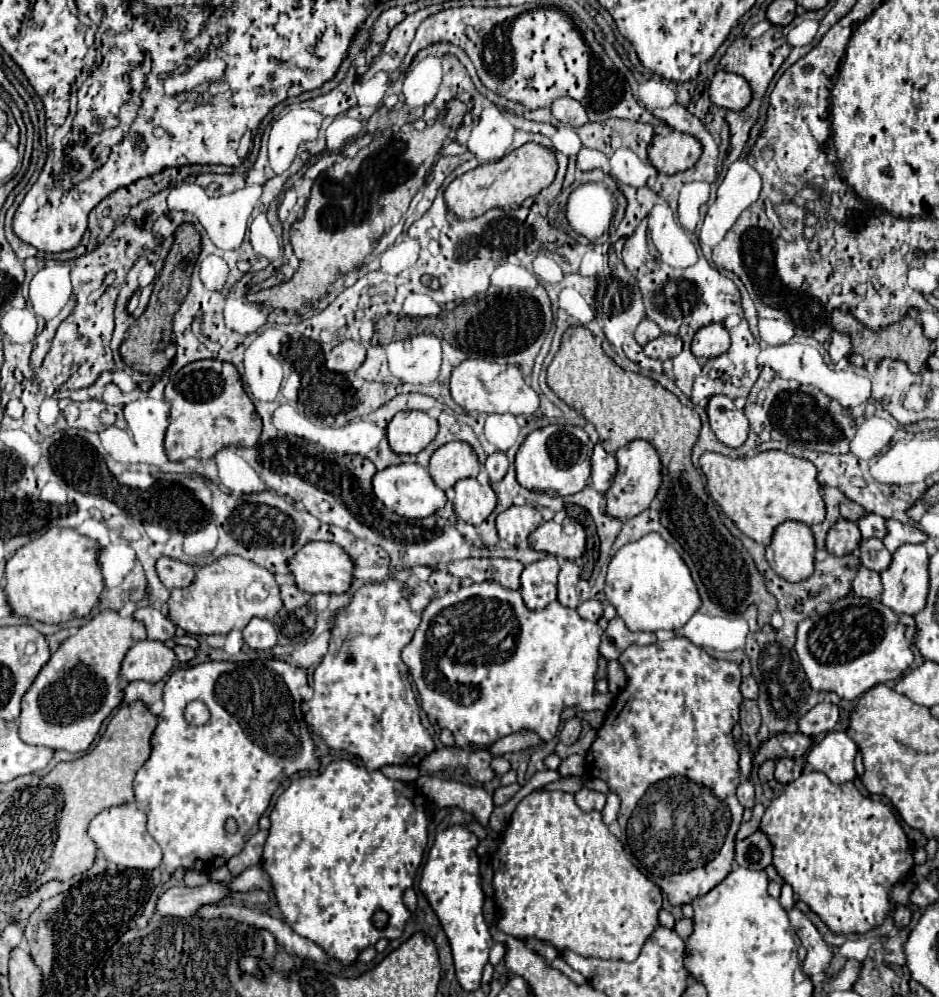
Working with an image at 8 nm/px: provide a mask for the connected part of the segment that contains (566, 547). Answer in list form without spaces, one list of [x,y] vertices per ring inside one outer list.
[[[576,519],[544,521],[532,535],[530,547],[544,553],[554,553],[564,559],[578,559],[586,549],[586,531]]]

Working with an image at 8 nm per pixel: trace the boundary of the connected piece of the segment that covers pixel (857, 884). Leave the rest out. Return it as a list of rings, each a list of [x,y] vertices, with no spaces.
[[[804,771],[794,783],[786,785],[782,795],[768,805],[760,831],[772,843],[772,865],[778,875],[792,885],[798,899],[804,901],[832,933],[866,933],[880,925],[890,911],[888,889],[914,867],[910,843],[894,813],[882,801],[862,797],[854,783],[834,785],[820,771]]]

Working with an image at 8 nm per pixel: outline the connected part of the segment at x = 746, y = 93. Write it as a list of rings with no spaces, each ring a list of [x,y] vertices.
[[[716,71],[710,83],[710,101],[730,111],[742,111],[752,101],[752,89],[744,77],[728,71]]]

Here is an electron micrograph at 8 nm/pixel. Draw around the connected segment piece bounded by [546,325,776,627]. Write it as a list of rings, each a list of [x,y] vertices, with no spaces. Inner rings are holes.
[[[582,325],[568,327],[562,335],[560,351],[546,371],[546,383],[566,405],[574,407],[596,427],[600,445],[604,445],[608,453],[616,453],[634,439],[646,439],[656,447],[664,465],[664,483],[658,491],[658,499],[662,501],[662,525],[668,527],[690,553],[714,603],[734,613],[744,611],[748,605],[756,605],[758,625],[768,625],[776,611],[776,599],[766,589],[764,577],[758,573],[742,541],[732,537],[718,521],[716,505],[708,499],[704,483],[700,483],[700,475],[690,459],[692,445],[700,433],[698,413],[682,405],[674,393],[650,377],[618,367],[602,351],[596,337]]]

